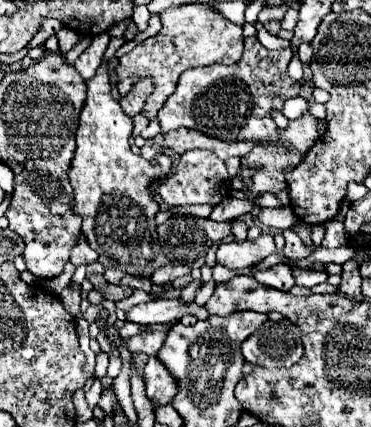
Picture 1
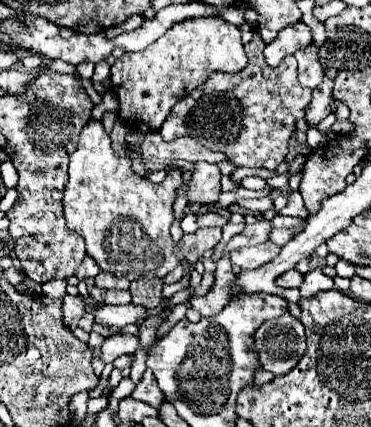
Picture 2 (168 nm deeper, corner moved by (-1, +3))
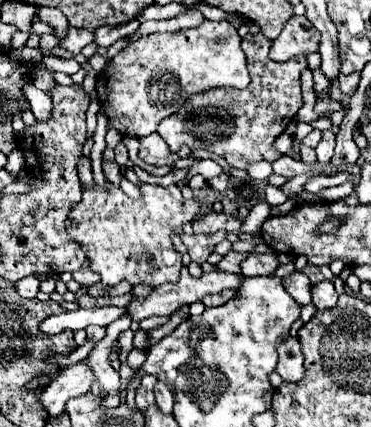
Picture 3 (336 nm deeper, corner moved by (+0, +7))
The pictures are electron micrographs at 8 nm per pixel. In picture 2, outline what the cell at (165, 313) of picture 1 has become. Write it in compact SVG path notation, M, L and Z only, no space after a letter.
M101 305L95 313L95 323L103 325L115 325L115 327L125 327L131 323L137 323L139 317L145 317L149 313L147 307L143 305Z

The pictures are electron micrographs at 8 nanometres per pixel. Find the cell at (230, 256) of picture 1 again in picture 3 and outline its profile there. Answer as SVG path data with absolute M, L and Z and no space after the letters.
M272 251L264 253L264 255L250 255L244 263L242 263L242 273L246 277L256 277L256 275L272 275L278 269L278 261L276 255Z

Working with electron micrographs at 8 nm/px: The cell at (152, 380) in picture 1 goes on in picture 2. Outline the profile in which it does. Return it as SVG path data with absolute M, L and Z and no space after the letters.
M151 369L145 371L145 375L143 375L141 381L137 383L135 391L131 393L131 397L137 399L137 401L143 401L143 403L149 403L149 405L155 407L155 409L161 407L161 401L165 401L165 395L163 395L161 389L157 387L157 381L155 381Z

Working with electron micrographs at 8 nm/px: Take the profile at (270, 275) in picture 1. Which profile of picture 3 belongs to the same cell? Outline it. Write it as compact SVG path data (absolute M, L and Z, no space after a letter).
M294 271L292 275L284 277L282 283L284 283L286 291L288 291L300 305L308 305L308 303L312 301L312 295L310 295L312 285L310 285L310 279L308 279L304 273Z

